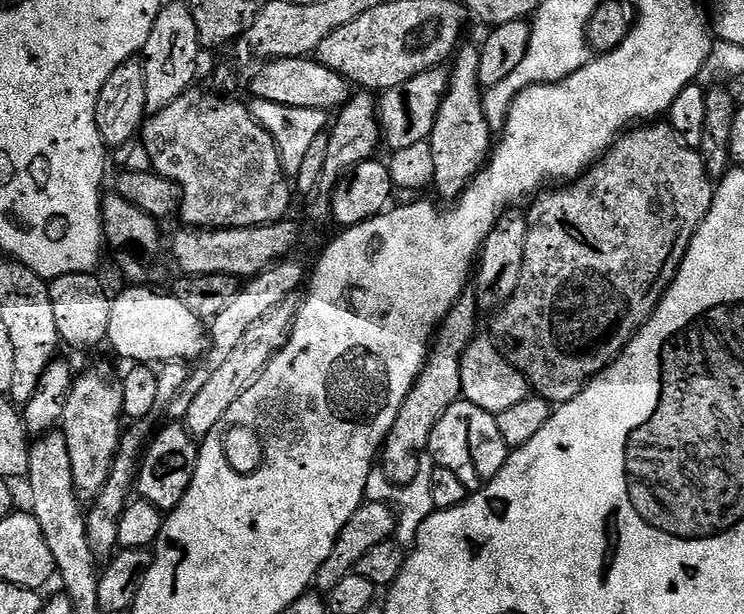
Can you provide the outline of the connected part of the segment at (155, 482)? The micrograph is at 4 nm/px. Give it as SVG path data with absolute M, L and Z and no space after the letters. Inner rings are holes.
M172 422L169 425L165 425L151 441L134 481L135 491L140 491L137 492L139 499L158 506L165 514L175 510L182 502L182 498L186 498L200 457L197 437L193 436L183 423Z

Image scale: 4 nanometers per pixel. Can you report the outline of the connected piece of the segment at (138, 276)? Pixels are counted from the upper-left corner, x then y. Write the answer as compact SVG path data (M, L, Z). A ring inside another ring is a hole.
M115 194L103 197L100 205L100 219L104 222L104 239L107 247L116 251L116 264L122 275L132 286L160 286L168 276L166 236L160 233L161 225L153 218L142 214L137 204L126 202L126 198Z

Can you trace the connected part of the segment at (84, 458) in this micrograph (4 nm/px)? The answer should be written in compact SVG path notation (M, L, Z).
M88 372L85 376L77 375L72 381L72 393L70 398L66 402L66 410L64 411L64 419L62 421L62 431L64 437L66 438L66 444L70 450L70 466L74 469L74 486L76 487L76 494L80 497L81 501L84 502L95 502L98 498L98 494L102 494L102 490L106 486L106 482L110 478L112 473L112 467L114 466L114 458L118 454L120 449L120 438L122 435L122 423L120 424L120 419L124 416L124 392L111 380L108 376L99 376L96 372Z

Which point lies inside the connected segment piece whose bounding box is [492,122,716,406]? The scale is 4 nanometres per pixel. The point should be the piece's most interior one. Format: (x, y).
(602, 250)

